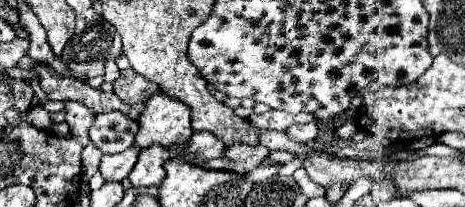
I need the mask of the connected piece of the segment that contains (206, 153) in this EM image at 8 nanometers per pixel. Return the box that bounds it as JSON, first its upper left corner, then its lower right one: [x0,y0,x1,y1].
[185,132,225,164]

